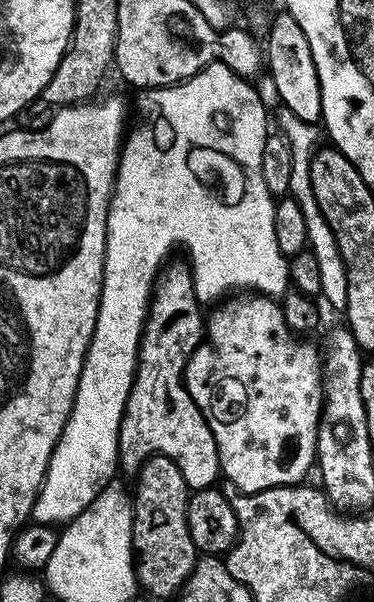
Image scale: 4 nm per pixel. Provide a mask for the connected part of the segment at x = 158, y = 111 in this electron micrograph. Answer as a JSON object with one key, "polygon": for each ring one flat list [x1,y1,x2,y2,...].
{"polygon":[[219,60,208,63,203,70,193,74,185,82,174,86,159,86,157,90,142,90,138,98,138,130,131,129,125,135,122,152,118,155,118,172,114,180,114,193,110,195,110,211,106,217,106,259,102,273,102,291,98,301,98,315,92,332,90,346,86,350,86,359,80,372,80,380,76,388,74,406,70,409,68,420,64,424,64,432,60,432,58,442,54,445,52,456,48,460,46,475,42,478,42,486,34,501,32,518,39,526,51,528,61,527,79,516,88,504,96,499,102,489,115,477,114,470,118,466,118,433,120,420,124,416,124,404,128,400,128,392,132,388,134,370,138,367,138,345,142,339,142,325,146,323,146,307,150,305,150,291,154,289,154,279,164,263,171,257,170,249,174,242,183,246,190,253,188,265,194,273,194,290,198,293,199,303,217,303,235,292,257,292,267,296,281,296,290,286,290,264,276,245,276,228,274,227,275,195,268,192,268,184,264,184,264,175,260,172,260,156,264,156,264,140,268,133,266,127,266,106,262,98,235,72]]}

